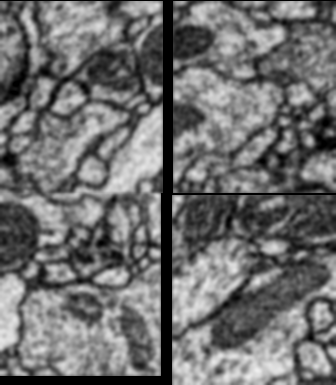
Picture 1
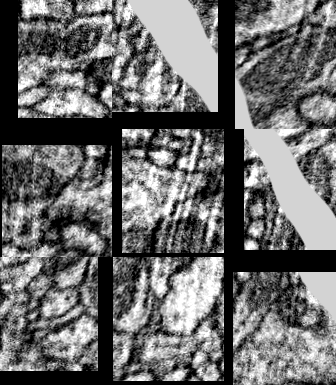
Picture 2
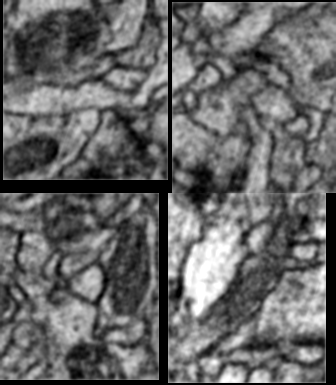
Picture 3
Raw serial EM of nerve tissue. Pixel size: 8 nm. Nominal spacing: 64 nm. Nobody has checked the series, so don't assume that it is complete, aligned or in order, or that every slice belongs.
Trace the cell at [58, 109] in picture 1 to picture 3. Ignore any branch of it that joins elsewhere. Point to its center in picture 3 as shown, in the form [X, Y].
[90, 283]

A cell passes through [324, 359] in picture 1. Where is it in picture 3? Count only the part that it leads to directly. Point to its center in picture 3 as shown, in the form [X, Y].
[277, 102]

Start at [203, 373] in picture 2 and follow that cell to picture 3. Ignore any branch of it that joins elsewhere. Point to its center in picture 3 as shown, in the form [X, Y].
[211, 363]

